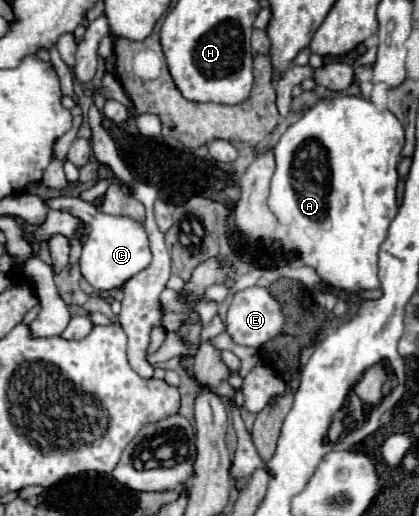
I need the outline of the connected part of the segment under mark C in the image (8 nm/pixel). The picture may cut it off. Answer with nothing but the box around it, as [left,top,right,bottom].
[45,196,151,291]

